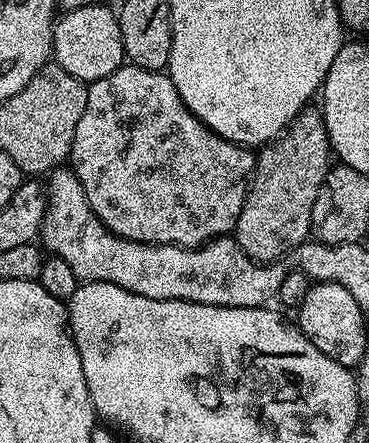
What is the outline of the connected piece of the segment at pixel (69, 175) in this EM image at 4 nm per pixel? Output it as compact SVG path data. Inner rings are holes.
M58 168L48 175L47 201L45 203L45 219L41 225L39 242L52 257L64 260L75 272L78 283L106 282L119 288L127 288L127 292L135 292L139 296L147 296L151 300L183 300L198 302L208 306L234 306L235 308L264 307L277 298L279 284L283 284L283 276L287 272L284 261L252 262L237 243L236 237L226 236L206 242L204 246L156 246L146 242L136 242L115 236L91 212L87 204L87 196L77 175L69 168Z

